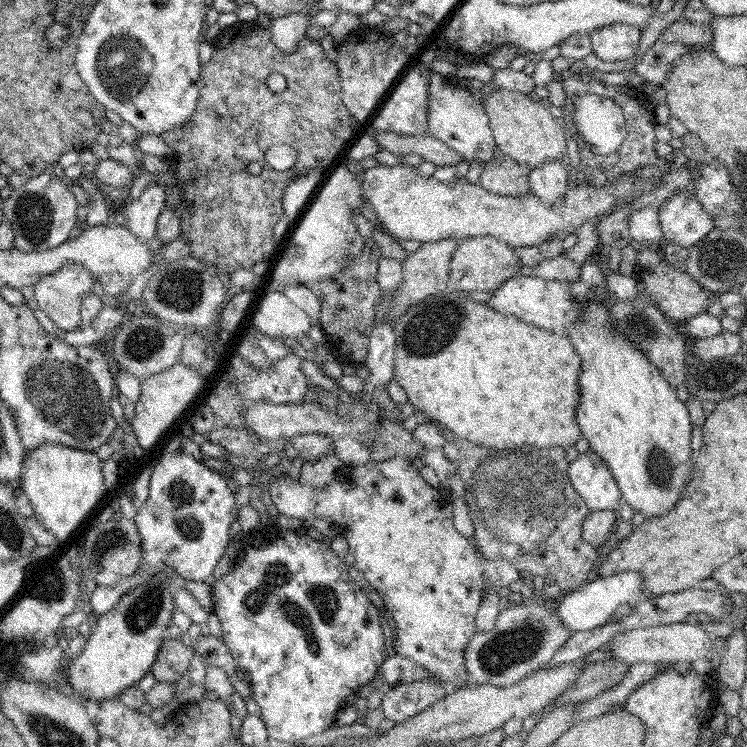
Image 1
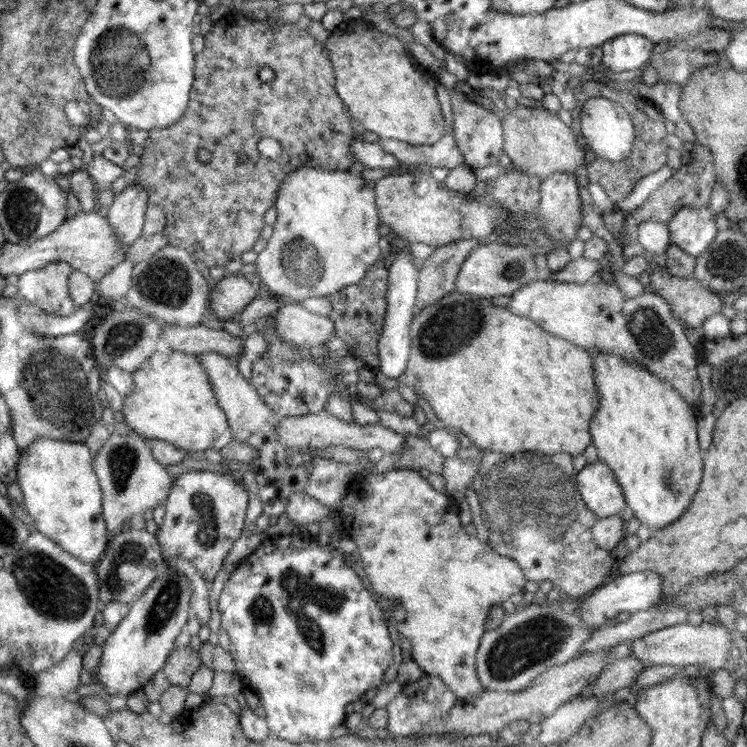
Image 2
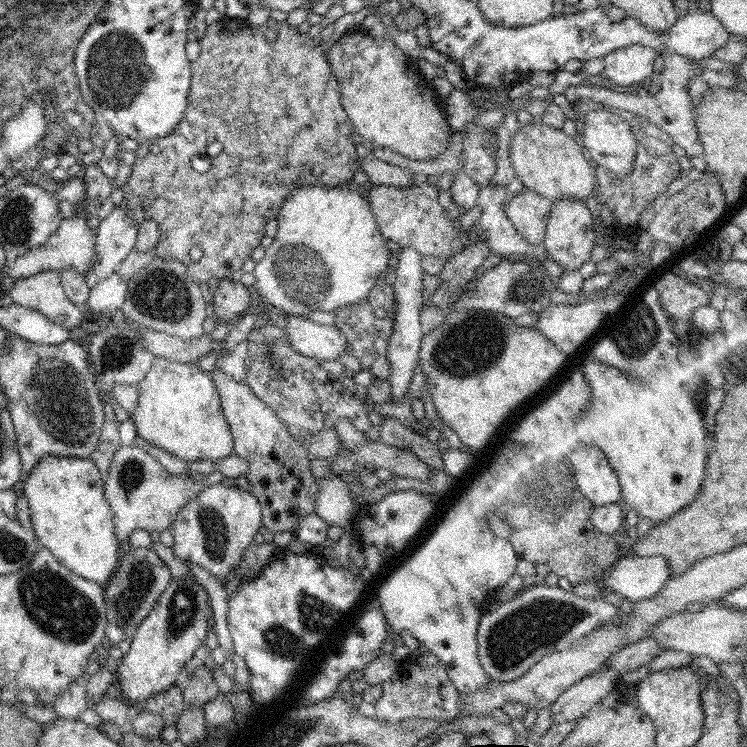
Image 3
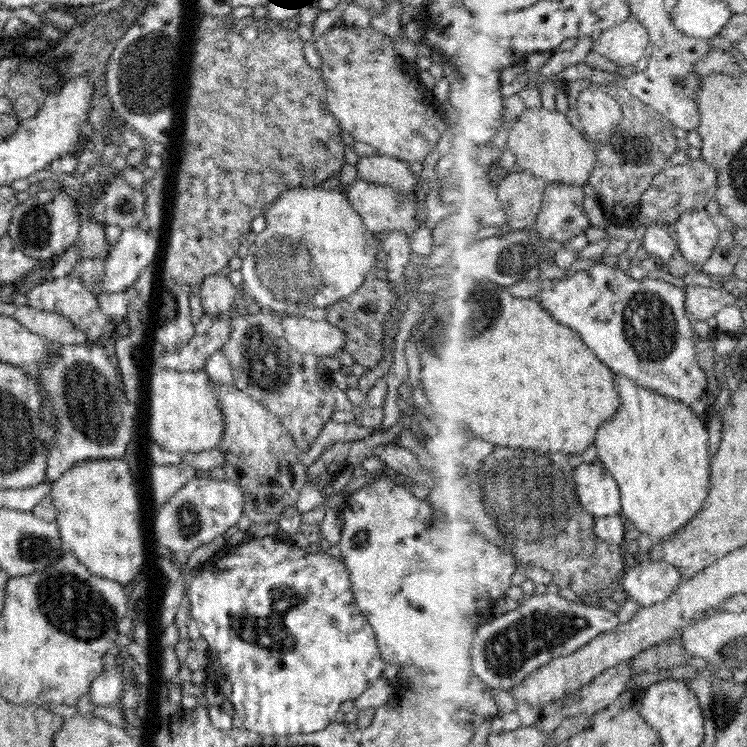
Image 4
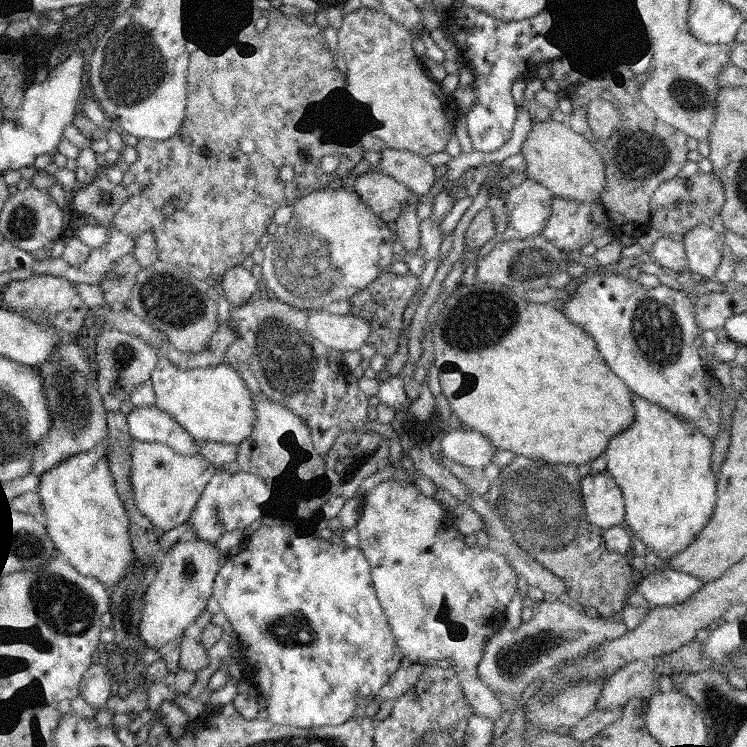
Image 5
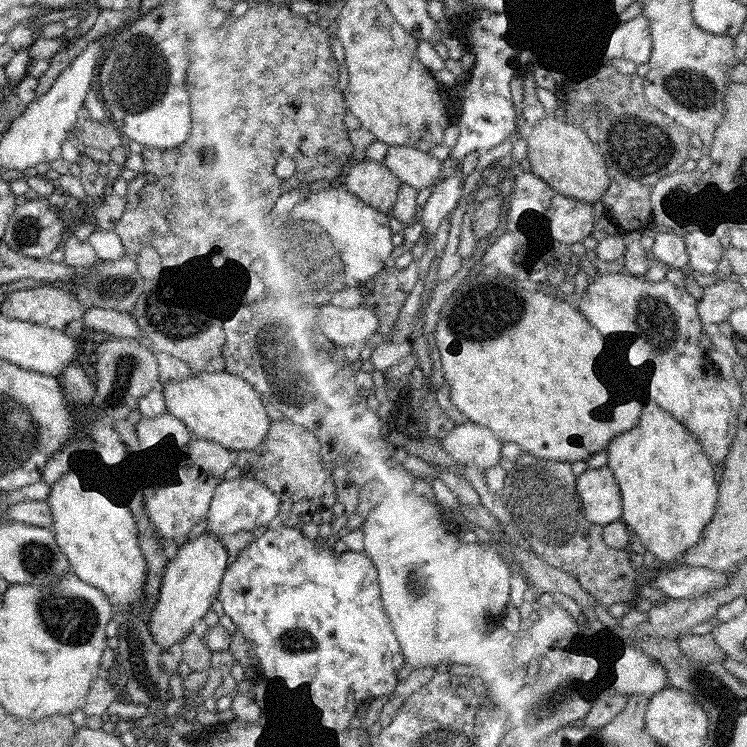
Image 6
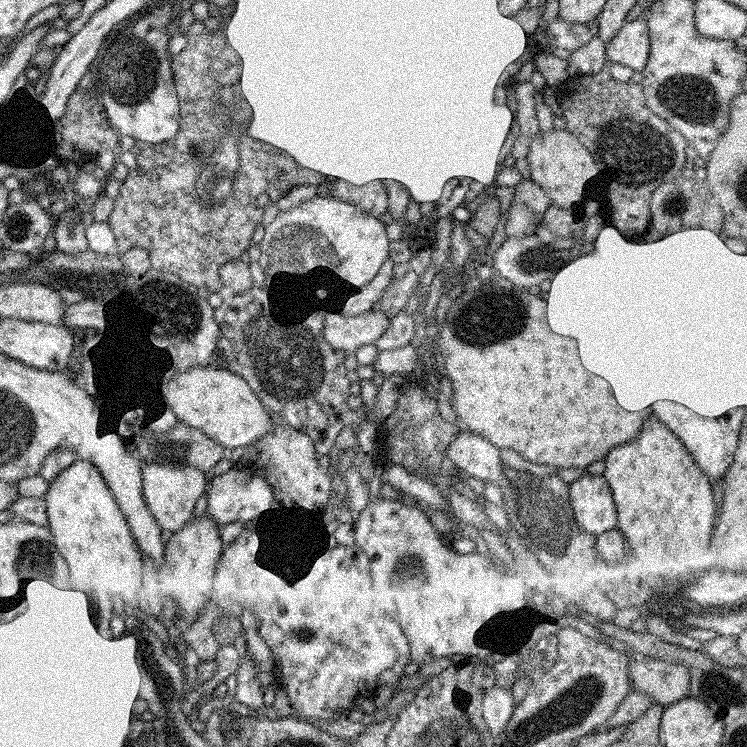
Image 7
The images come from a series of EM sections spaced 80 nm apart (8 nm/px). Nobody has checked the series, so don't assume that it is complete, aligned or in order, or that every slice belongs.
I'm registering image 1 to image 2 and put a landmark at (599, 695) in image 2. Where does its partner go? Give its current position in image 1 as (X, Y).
(596, 693)

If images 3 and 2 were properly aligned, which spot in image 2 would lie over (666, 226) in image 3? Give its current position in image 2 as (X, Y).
(660, 208)

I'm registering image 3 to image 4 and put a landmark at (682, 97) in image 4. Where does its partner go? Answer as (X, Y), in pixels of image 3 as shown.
(691, 120)

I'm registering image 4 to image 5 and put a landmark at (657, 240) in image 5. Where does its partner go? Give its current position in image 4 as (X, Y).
(652, 232)

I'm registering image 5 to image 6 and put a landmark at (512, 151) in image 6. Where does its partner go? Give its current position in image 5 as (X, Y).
(515, 157)

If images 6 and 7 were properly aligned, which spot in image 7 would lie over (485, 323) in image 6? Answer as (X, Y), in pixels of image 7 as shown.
(480, 329)

